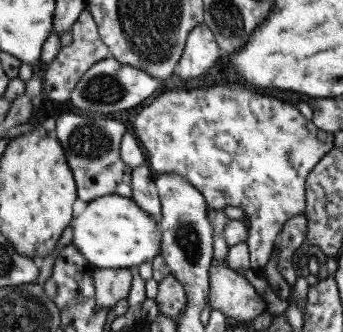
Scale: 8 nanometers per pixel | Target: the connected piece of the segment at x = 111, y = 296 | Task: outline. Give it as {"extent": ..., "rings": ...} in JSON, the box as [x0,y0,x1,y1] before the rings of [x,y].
{"extent":[91,268,131,309],"rings":[[[95,268],[91,278],[98,308],[111,309],[128,295],[131,283],[129,268]]]}

